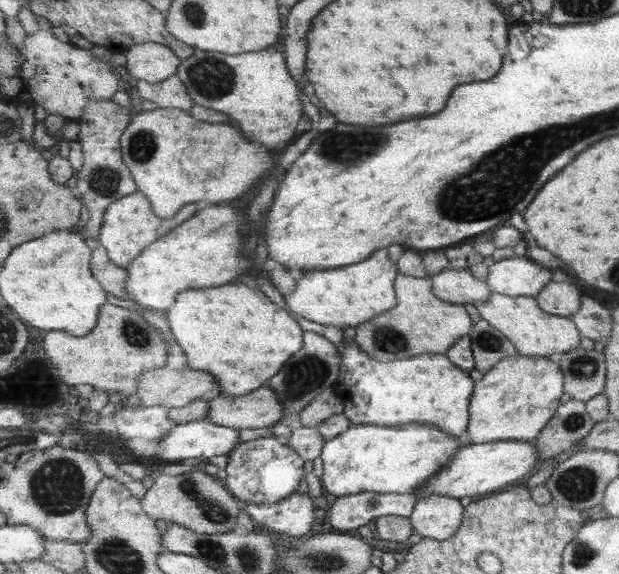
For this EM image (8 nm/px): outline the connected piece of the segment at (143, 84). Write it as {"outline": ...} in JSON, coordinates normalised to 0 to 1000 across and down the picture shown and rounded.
{"outline":[[[288,131],[250,146],[223,138],[221,157],[233,172],[249,178],[260,188],[289,188],[304,193],[315,181]]]}

